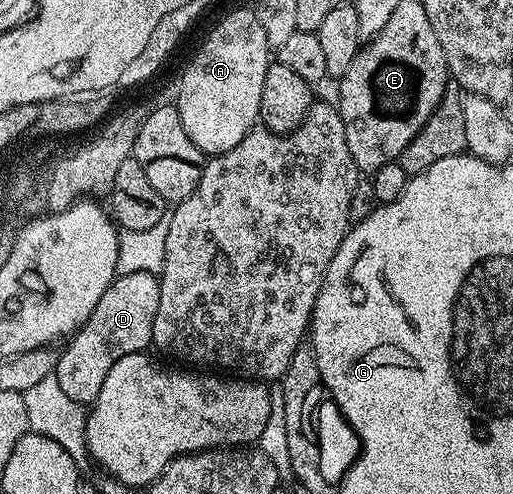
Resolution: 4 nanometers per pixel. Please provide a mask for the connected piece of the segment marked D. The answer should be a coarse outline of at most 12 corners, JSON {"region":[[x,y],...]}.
{"region":[[117,276],[57,358],[92,405],[111,366],[153,342],[161,281]]}

